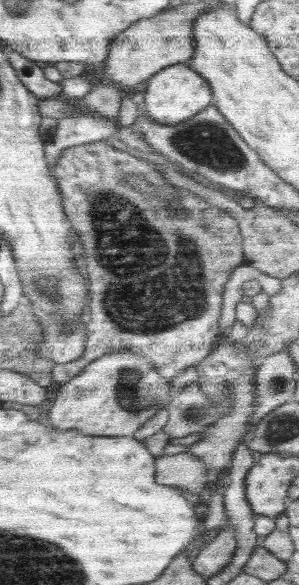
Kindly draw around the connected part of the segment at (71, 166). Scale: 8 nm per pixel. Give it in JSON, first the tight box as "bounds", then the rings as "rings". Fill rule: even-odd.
{"bounds":[51,141,246,383],"rings":[[[105,141],[81,144],[63,150],[51,173],[61,190],[64,214],[72,231],[80,237],[81,253],[85,257],[85,276],[88,278],[87,292],[91,295],[91,303],[87,309],[91,315],[88,315],[85,328],[87,353],[68,364],[55,364],[51,370],[52,381],[67,383],[81,373],[86,365],[101,358],[101,355],[119,349],[139,351],[139,355],[142,355],[147,363],[153,364],[168,380],[205,359],[212,351],[211,345],[222,336],[218,323],[221,317],[223,289],[233,269],[246,263],[242,248],[243,236],[237,221],[226,211],[198,195],[169,185],[159,174],[155,164],[119,151]],[[127,176],[139,176],[147,180],[158,189],[158,195],[144,195],[138,191],[138,187],[126,183]],[[173,198],[180,201],[178,206],[183,212],[176,213],[168,207],[168,201]],[[153,293],[175,295],[175,301],[169,301],[169,297],[159,299]]]}

